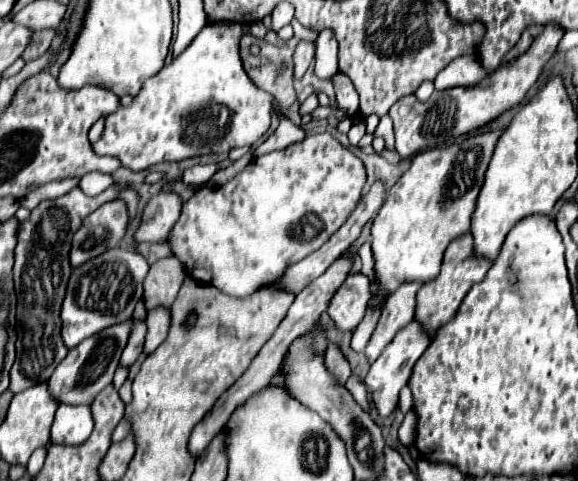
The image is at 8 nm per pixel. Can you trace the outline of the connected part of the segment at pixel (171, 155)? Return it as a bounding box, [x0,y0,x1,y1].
[93,22,273,172]

